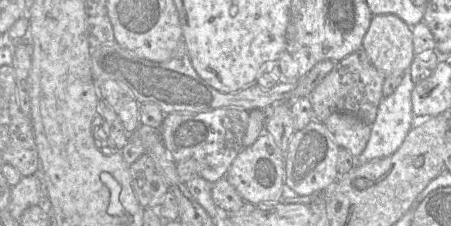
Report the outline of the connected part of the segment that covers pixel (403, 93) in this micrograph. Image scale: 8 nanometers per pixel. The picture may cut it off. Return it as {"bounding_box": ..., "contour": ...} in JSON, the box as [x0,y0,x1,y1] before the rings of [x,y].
{"bounding_box":[356,72,414,166],"contour":[[[409,72],[403,74],[395,91],[383,97],[364,151],[356,158],[356,166],[395,153],[413,127],[411,94],[414,83]]]}

